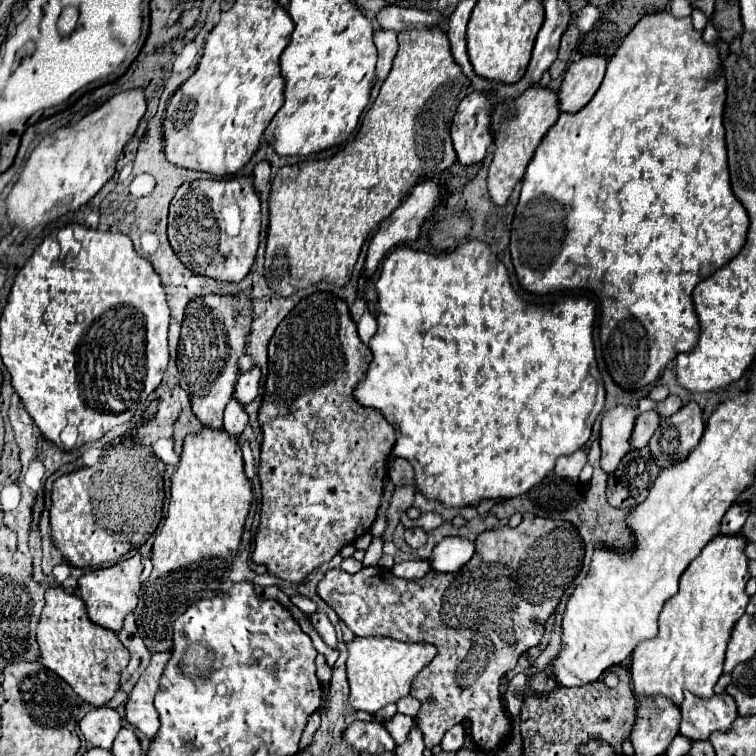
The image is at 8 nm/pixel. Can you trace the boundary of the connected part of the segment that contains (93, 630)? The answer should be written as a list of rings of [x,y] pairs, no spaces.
[[[50,587],[36,633],[42,663],[60,675],[82,701],[102,707],[120,689],[120,673],[128,665],[130,653],[118,639],[118,633],[88,619],[86,605],[78,595],[66,593],[62,587]]]

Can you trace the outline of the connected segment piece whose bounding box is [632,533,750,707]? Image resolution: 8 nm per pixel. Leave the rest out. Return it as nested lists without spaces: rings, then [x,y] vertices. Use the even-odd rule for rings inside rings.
[[[716,535],[700,555],[686,567],[680,577],[680,589],[674,597],[664,603],[658,621],[658,635],[650,641],[642,641],[632,653],[632,683],[634,691],[642,697],[668,697],[676,707],[684,701],[684,691],[690,691],[702,699],[710,699],[714,695],[714,685],[722,675],[726,647],[732,635],[734,623],[744,615],[748,605],[748,595],[744,591],[748,581],[748,557],[744,555],[746,539],[738,535]]]

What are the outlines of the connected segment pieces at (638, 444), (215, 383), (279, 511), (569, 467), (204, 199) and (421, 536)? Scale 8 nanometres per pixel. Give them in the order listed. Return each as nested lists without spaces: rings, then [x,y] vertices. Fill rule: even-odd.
[[[656,411],[640,413],[638,419],[636,419],[632,437],[630,437],[630,445],[632,445],[632,449],[642,449],[642,447],[646,447],[648,441],[650,441],[650,437],[654,435],[658,423],[660,423],[660,417],[658,417]]]
[[[206,293],[188,303],[178,343],[178,375],[182,389],[188,389],[192,411],[202,425],[222,427],[224,405],[232,399],[238,381],[238,359],[244,355],[246,337],[252,325],[252,297],[248,293],[216,295]]]
[[[316,291],[300,299],[270,341],[266,391],[258,415],[264,433],[258,465],[262,509],[252,561],[266,565],[270,573],[284,581],[304,583],[308,573],[328,563],[344,545],[368,533],[376,519],[386,483],[384,461],[392,451],[396,431],[378,409],[362,407],[354,397],[354,389],[364,381],[370,361],[372,351],[360,341],[348,303],[328,291]]]
[[[580,449],[580,451],[572,453],[572,455],[560,457],[560,459],[556,461],[554,473],[556,473],[558,477],[570,477],[570,479],[574,479],[574,477],[580,475],[580,471],[582,471],[584,465],[586,465],[586,453]]]
[[[234,177],[234,179],[196,179],[184,183],[170,203],[168,217],[168,239],[180,261],[194,273],[208,275],[220,281],[240,281],[250,273],[254,257],[258,251],[260,237],[260,197],[254,189],[254,177]]]
[[[420,527],[406,529],[406,533],[404,533],[404,539],[406,539],[406,543],[408,543],[410,547],[418,549],[418,547],[422,547],[422,545],[426,543],[426,531],[424,531],[424,529],[420,529]]]

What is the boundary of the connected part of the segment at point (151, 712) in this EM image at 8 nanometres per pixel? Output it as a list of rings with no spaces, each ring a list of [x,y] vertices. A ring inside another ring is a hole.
[[[154,653],[150,665],[146,667],[140,681],[134,685],[126,703],[126,719],[134,727],[138,727],[148,739],[154,739],[160,729],[154,697],[158,693],[160,677],[168,661],[170,661],[170,653]]]

